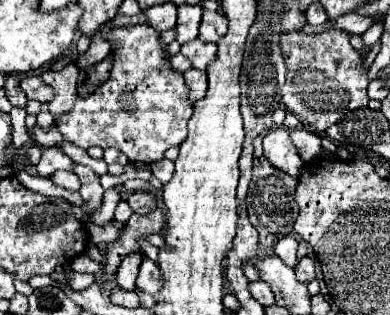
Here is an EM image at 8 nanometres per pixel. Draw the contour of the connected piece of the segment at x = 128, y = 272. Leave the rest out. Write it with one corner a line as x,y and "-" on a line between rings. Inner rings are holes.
127,256
119,270
117,270
117,286
121,286
123,290
135,290
135,278
137,278
137,270
141,264
141,256

